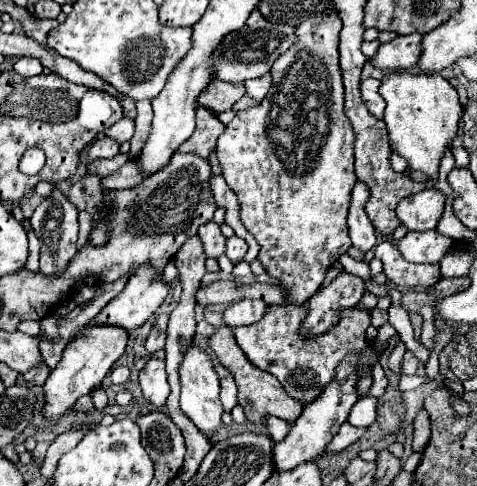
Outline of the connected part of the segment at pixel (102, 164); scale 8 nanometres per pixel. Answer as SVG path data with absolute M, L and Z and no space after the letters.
M122 153L116 155L116 157L112 157L112 159L94 159L94 161L88 163L88 173L90 175L98 175L98 177L106 177L106 175L118 171L128 159L130 157L122 155Z

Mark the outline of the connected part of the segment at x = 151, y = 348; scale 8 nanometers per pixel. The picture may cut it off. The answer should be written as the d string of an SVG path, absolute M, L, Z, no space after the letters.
M152 329L150 335L148 335L148 339L146 339L146 351L150 355L154 355L156 351L164 349L164 343L166 343L166 333L160 333L160 331Z

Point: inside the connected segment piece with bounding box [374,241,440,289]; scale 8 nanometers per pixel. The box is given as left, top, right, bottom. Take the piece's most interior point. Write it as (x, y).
(407, 275)

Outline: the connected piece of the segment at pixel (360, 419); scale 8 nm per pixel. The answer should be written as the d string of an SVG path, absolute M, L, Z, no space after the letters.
M364 397L358 399L358 403L352 407L348 423L352 423L354 427L370 427L376 419L376 401L372 397Z

